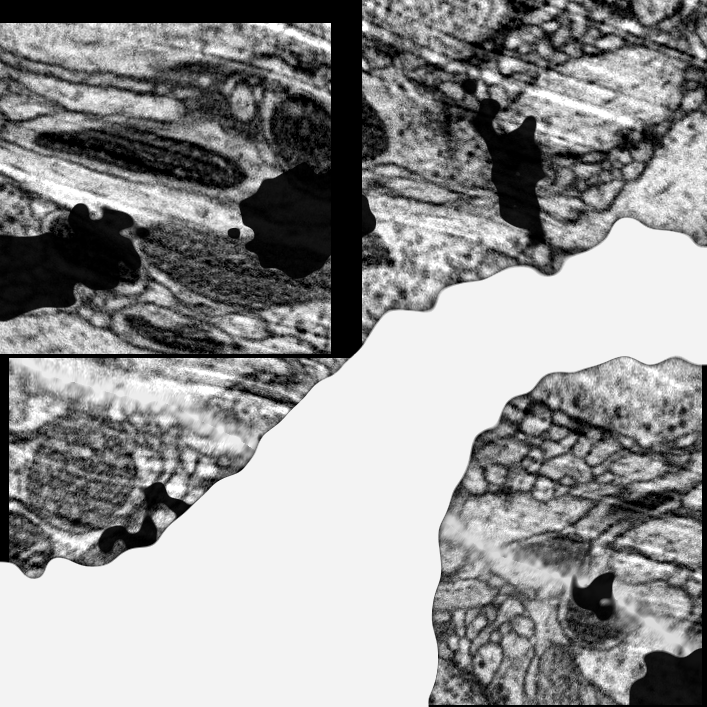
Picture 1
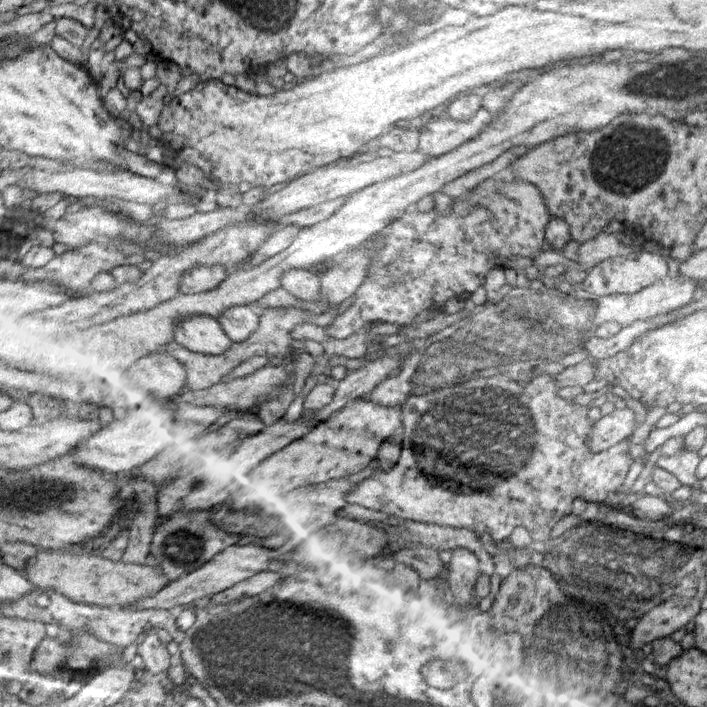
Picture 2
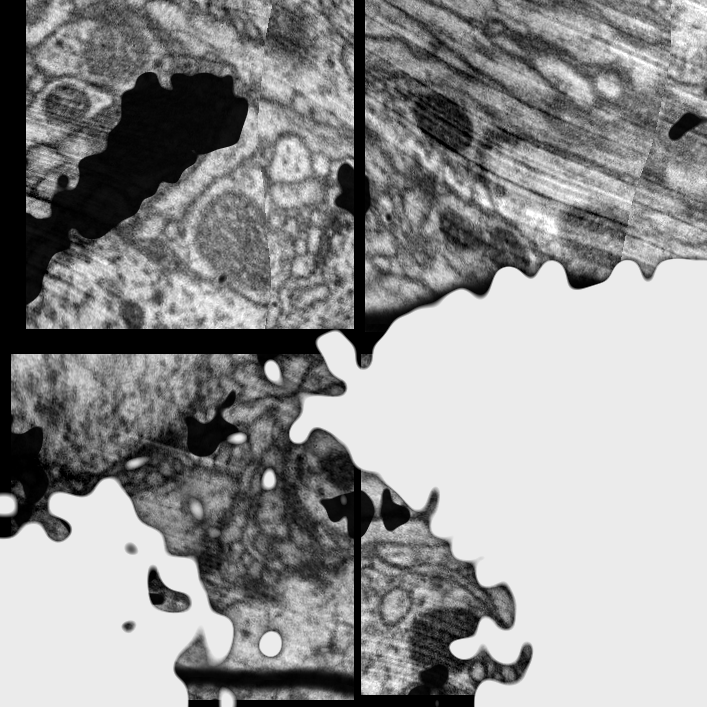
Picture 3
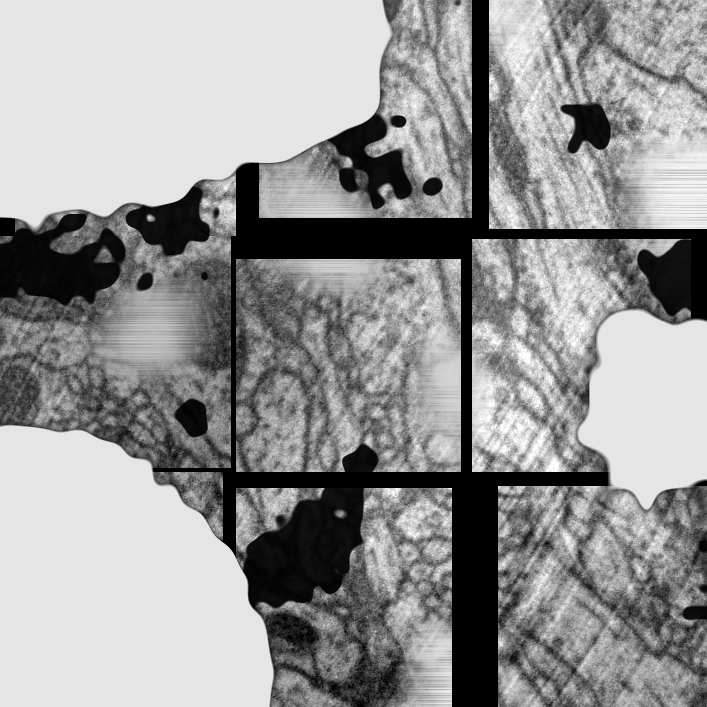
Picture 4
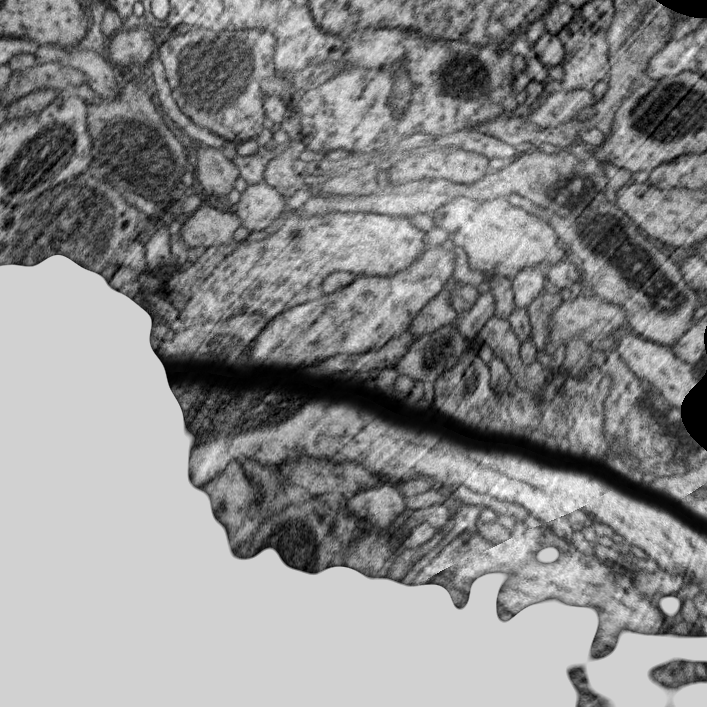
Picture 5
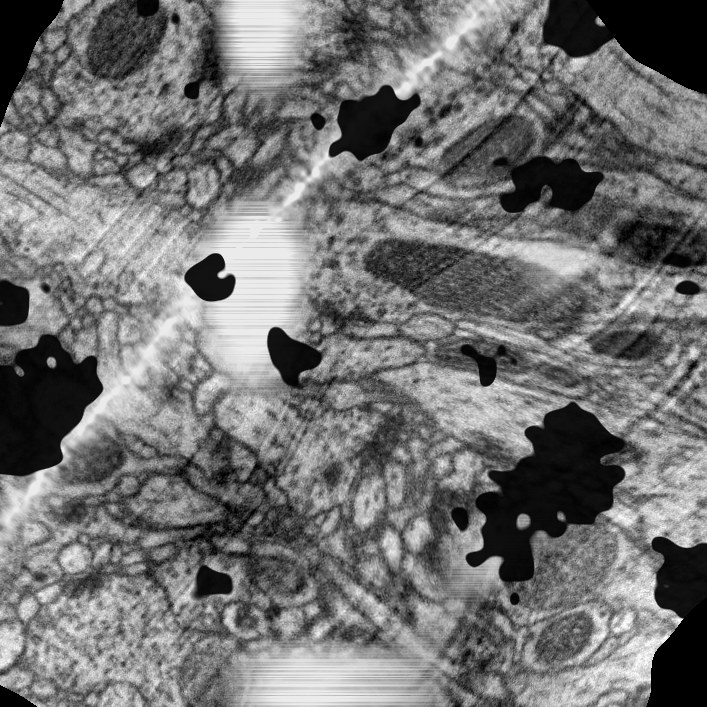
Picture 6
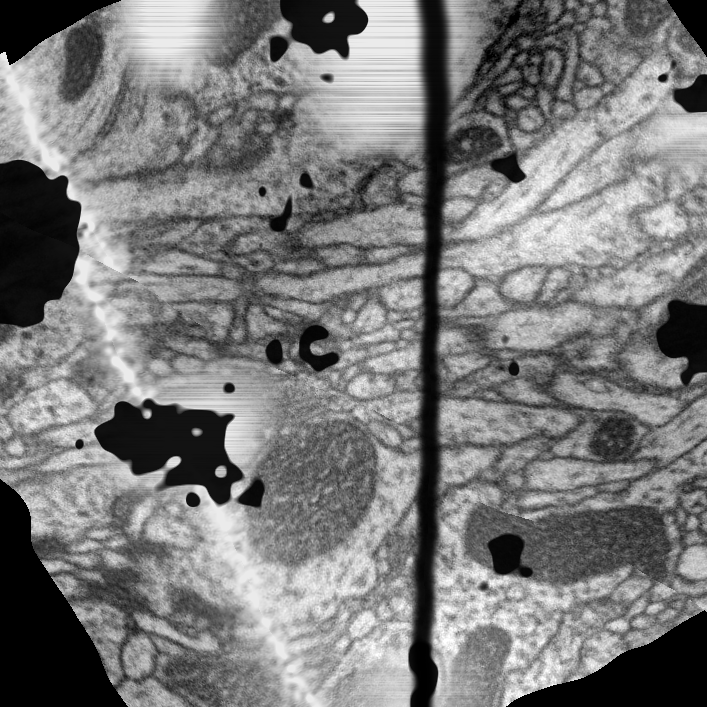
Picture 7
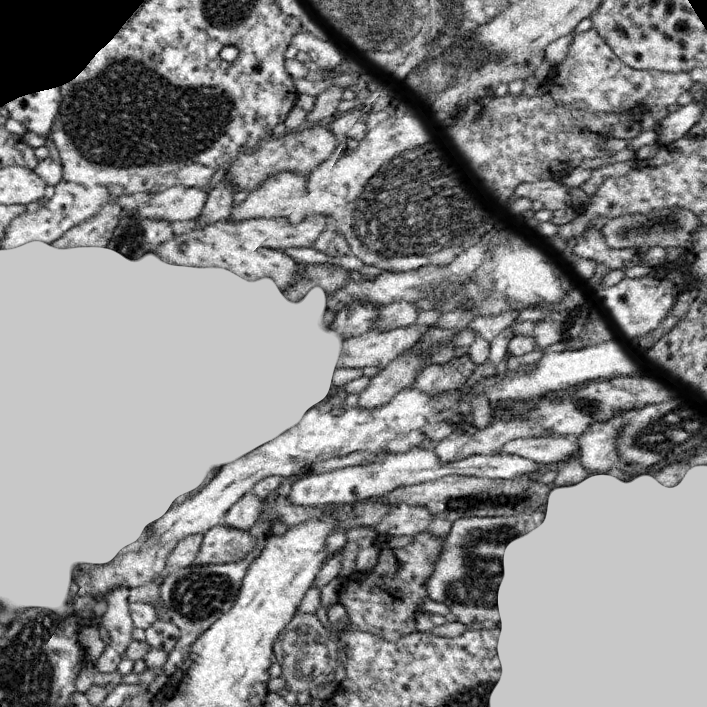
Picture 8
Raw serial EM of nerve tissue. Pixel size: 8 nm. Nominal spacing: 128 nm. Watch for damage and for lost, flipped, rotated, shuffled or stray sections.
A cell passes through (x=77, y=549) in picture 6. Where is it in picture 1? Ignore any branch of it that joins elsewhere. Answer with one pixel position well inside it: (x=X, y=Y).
(x=486, y=659)

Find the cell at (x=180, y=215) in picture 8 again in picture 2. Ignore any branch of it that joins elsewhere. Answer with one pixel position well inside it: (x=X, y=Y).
(x=233, y=565)

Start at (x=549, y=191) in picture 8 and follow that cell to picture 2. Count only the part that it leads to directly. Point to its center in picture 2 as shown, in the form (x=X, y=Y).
(x=617, y=427)

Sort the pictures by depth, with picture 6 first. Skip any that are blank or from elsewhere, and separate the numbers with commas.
6, 1, 5, 3, 4, 2, 7, 8

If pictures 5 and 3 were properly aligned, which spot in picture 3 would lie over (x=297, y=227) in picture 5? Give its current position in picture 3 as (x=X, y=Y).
(x=327, y=117)

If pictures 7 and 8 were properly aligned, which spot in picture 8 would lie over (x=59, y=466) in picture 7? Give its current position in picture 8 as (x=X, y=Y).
(x=624, y=245)

